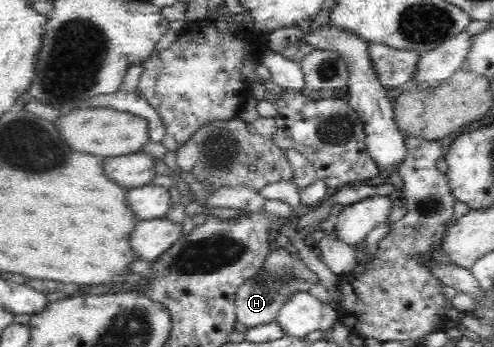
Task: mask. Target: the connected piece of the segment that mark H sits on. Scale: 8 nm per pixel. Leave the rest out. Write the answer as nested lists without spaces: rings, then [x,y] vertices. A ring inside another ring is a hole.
[[[282,243],[270,252],[266,266],[267,269],[253,275],[253,278],[243,283],[240,290],[236,291],[236,321],[243,323],[246,327],[260,326],[275,321],[283,303],[293,293],[309,292],[320,281],[319,277],[305,265],[298,255],[292,255],[286,251]]]

